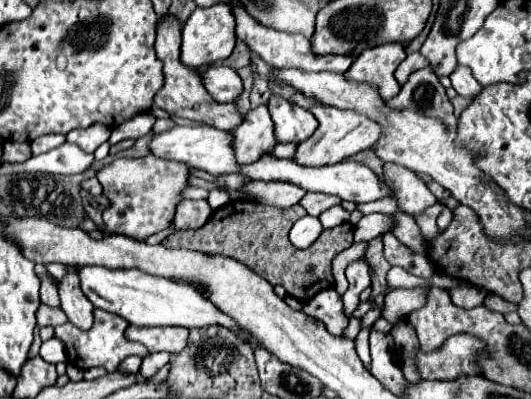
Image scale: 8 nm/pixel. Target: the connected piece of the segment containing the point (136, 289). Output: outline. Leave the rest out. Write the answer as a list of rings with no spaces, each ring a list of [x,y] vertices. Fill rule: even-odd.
[[[84,266],[78,272],[78,278],[84,296],[96,308],[118,314],[134,326],[182,326],[190,330],[216,324],[234,330],[238,338],[252,344],[254,348],[260,346],[260,342],[252,334],[242,330],[232,318],[228,318],[228,314],[218,310],[210,300],[206,300],[196,288],[188,284],[178,284],[168,278],[156,278],[152,274],[144,274],[142,270],[110,270],[104,266]]]

